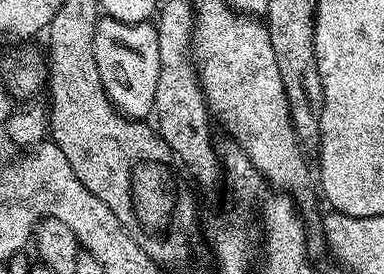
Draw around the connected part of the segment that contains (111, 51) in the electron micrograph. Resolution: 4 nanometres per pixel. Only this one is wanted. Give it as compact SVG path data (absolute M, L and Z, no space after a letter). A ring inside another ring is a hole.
M101 17L95 29L95 65L99 65L99 77L103 89L113 106L128 119L148 120L154 114L155 85L159 85L159 33L152 22L121 23L117 19Z

